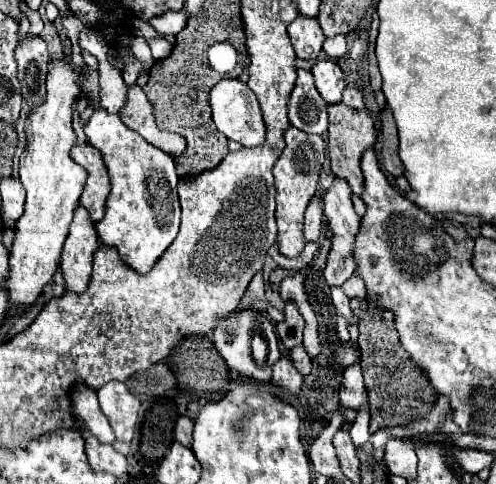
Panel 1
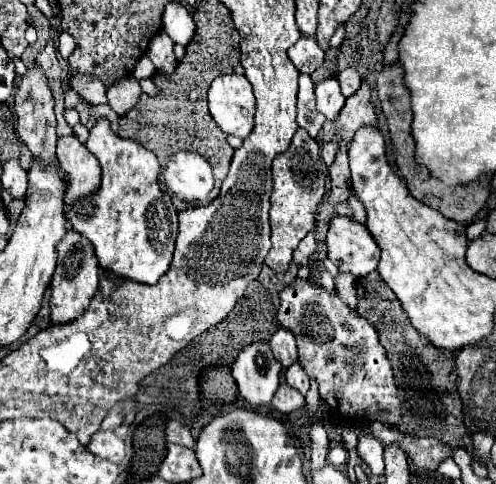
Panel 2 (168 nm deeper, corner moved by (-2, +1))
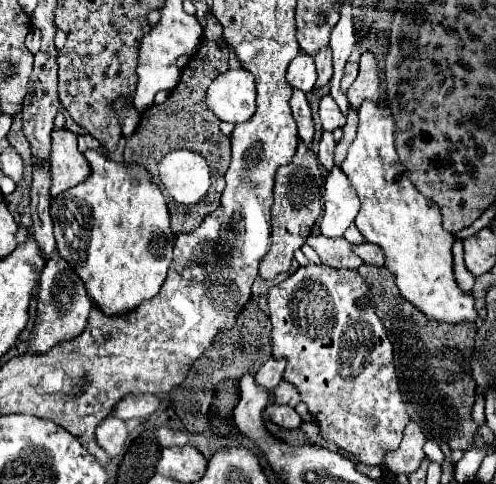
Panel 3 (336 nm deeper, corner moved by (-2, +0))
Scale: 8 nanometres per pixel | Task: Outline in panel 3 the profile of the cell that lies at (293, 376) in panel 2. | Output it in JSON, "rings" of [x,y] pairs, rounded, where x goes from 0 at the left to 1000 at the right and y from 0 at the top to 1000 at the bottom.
{"rings":[[[567,787],[550,812],[554,820],[554,833],[571,833],[571,837],[587,837],[587,841],[599,841],[607,833],[607,816],[603,808],[595,804],[595,795],[587,795],[583,787]]]}

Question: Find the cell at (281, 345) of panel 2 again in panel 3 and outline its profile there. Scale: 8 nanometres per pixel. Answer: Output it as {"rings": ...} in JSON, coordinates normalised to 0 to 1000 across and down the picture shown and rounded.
{"rings":[[[542,738],[518,767],[514,783],[522,787],[522,795],[538,800],[542,808],[550,808],[563,787],[571,783],[571,767],[575,767],[575,742],[558,742],[558,738]]]}

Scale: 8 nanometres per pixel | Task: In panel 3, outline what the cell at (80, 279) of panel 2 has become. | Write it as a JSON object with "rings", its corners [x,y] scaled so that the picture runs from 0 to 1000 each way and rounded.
{"rings":[[[115,519],[99,531],[99,539],[83,564],[75,618],[79,618],[75,659],[71,659],[71,676],[63,684],[58,729],[91,729],[119,705],[155,696],[171,680],[175,651],[179,651],[188,626],[171,601],[167,576],[147,560],[147,552]]]}

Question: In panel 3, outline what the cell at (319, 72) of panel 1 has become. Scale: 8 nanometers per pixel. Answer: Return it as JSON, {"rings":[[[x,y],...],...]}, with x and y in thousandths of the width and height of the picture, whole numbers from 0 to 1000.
{"rings":[[[663,192],[647,200],[643,242],[647,242],[647,254],[651,254],[651,267],[655,271],[675,271],[679,262],[692,262],[696,258],[696,242],[692,242],[683,217],[675,213],[675,205]]]}

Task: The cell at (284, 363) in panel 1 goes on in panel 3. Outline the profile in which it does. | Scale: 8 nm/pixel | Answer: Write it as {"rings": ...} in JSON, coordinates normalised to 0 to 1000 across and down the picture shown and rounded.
{"rings":[[[542,833],[534,853],[542,857],[542,866],[575,886],[595,886],[607,878],[607,862],[599,857],[599,849],[583,837],[558,837],[558,833]]]}

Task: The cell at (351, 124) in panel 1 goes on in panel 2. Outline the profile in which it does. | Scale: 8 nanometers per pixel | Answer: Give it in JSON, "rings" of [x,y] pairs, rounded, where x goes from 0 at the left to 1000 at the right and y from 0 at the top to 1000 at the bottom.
{"rings":[[[732,161],[732,174],[724,178],[724,190],[716,198],[704,198],[683,244],[671,252],[651,256],[651,289],[647,289],[647,326],[659,343],[671,339],[679,302],[688,289],[708,293],[716,273],[736,256],[760,256],[756,219],[748,211],[748,182],[740,165]]]}

